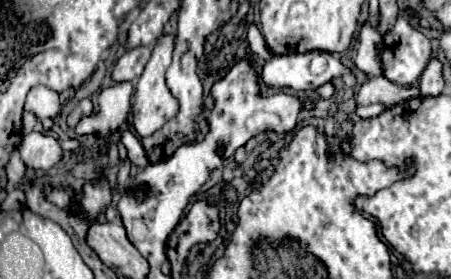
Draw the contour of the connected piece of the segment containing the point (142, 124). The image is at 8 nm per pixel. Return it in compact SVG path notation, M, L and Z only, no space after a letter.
M162 36L156 44L156 48L152 50L152 56L136 84L136 92L132 98L132 126L138 134L138 138L146 138L150 134L154 134L158 128L162 128L170 118L174 118L178 114L178 100L170 94L170 90L166 88L166 68L170 66L172 60L172 50L174 50L174 38L172 36Z

